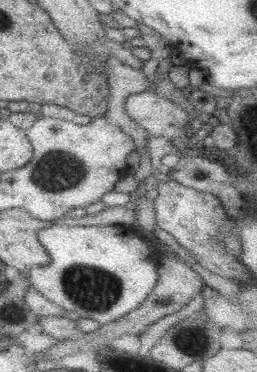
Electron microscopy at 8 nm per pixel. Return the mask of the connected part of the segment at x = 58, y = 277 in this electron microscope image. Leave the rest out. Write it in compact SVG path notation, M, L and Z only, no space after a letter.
M51 225L37 233L37 240L45 248L50 261L43 268L31 268L25 275L30 287L65 311L75 311L79 317L89 317L99 323L115 321L139 307L157 283L157 256L160 253L155 255L155 251L151 251L145 241L141 241L137 235L131 235L131 229L119 225Z

